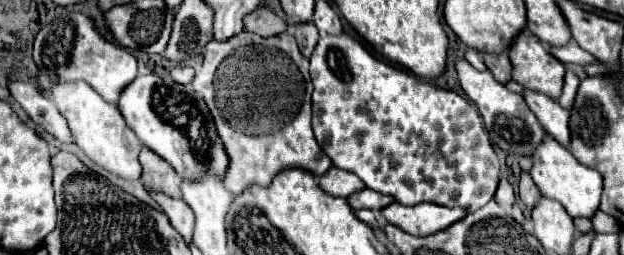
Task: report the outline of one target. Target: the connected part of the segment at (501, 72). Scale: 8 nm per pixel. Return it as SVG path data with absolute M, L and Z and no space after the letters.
M483 54L483 62L489 68L489 72L495 76L495 80L499 80L501 84L507 84L511 80L511 72L513 72L513 64L509 60L507 54Z

